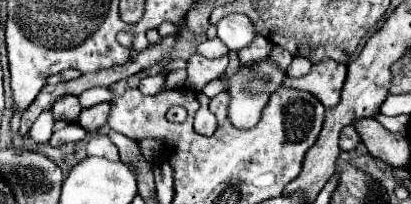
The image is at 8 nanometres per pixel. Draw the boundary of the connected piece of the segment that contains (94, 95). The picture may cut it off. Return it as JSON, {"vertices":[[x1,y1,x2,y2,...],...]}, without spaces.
{"vertices":[[95,87,95,89,87,89,85,93,79,95,79,101,83,107,91,107,97,103,111,103,113,93,111,89,103,89,103,87]]}

